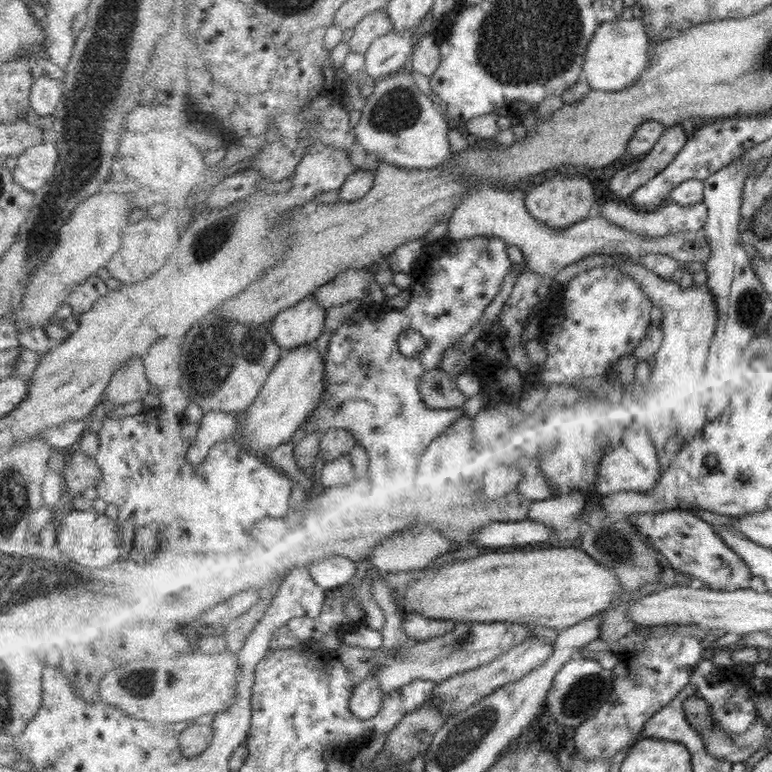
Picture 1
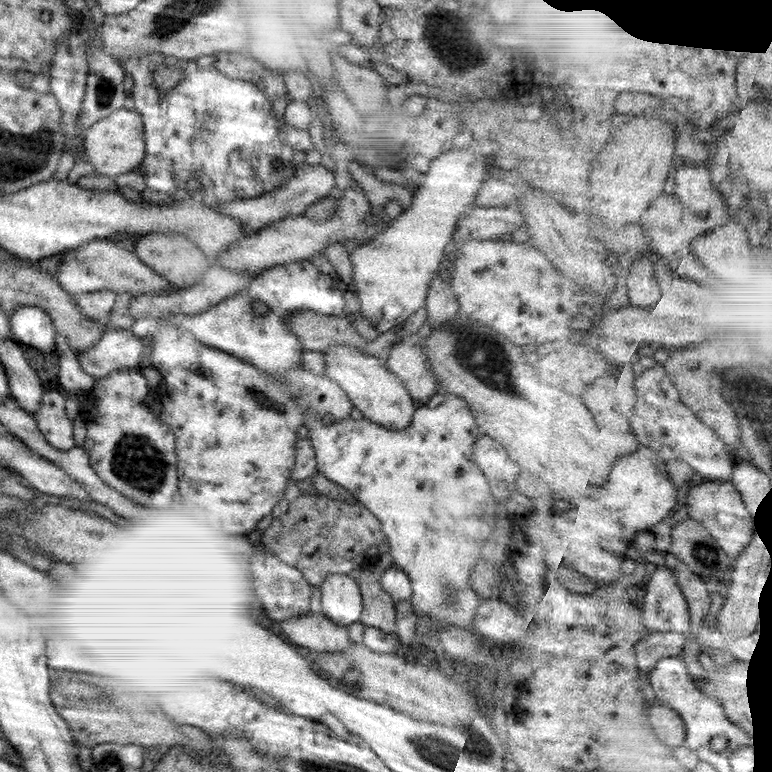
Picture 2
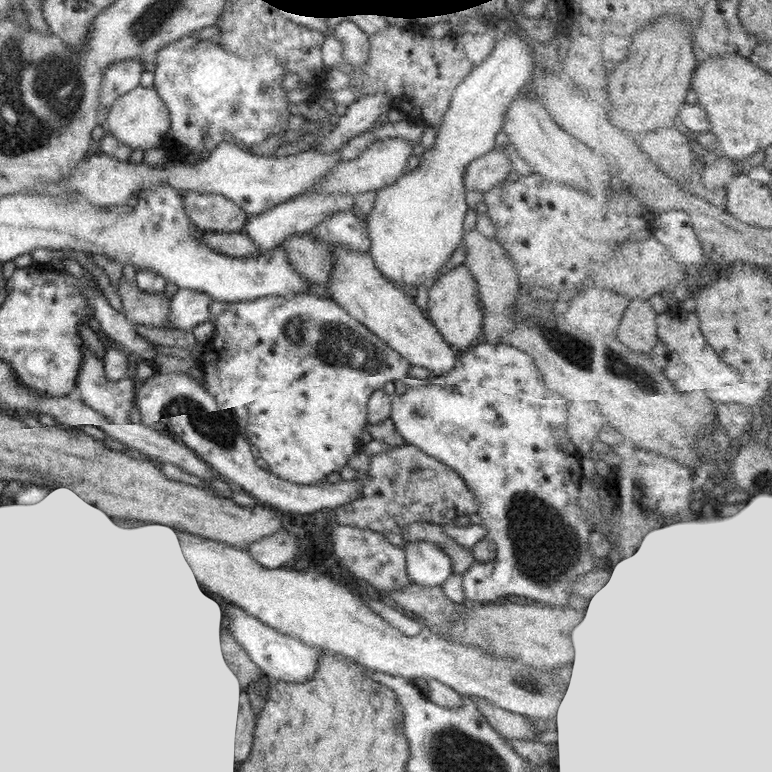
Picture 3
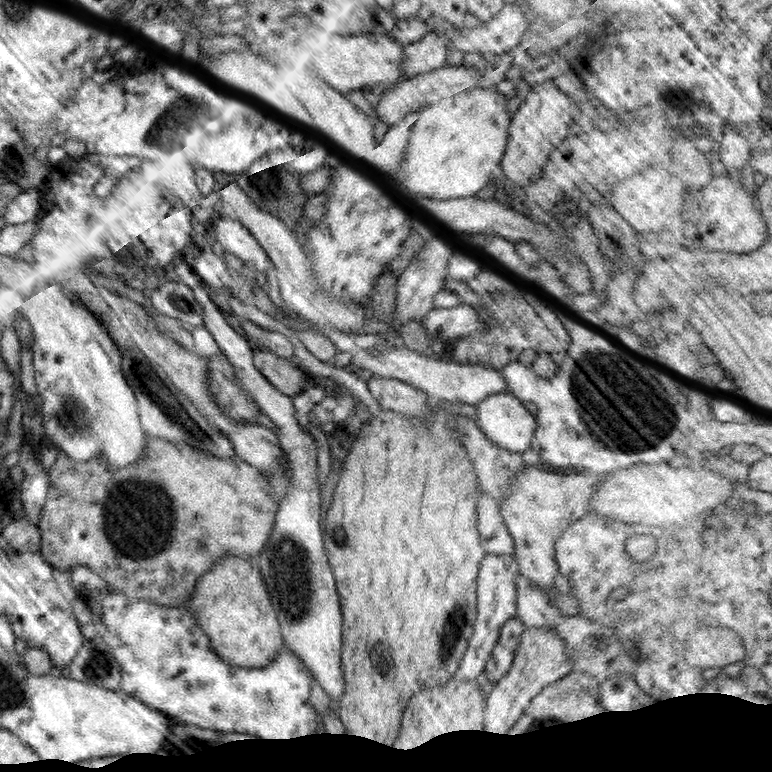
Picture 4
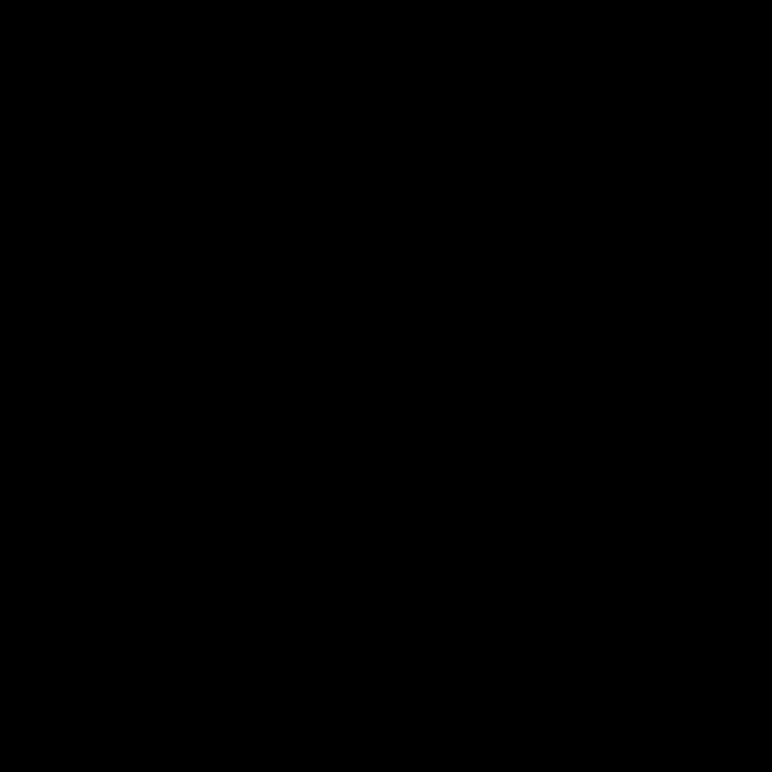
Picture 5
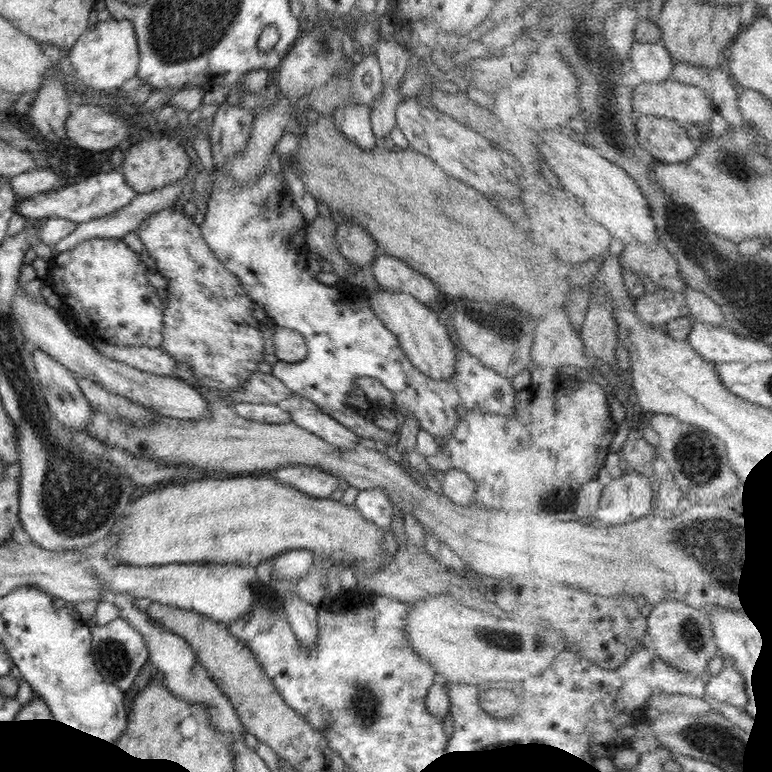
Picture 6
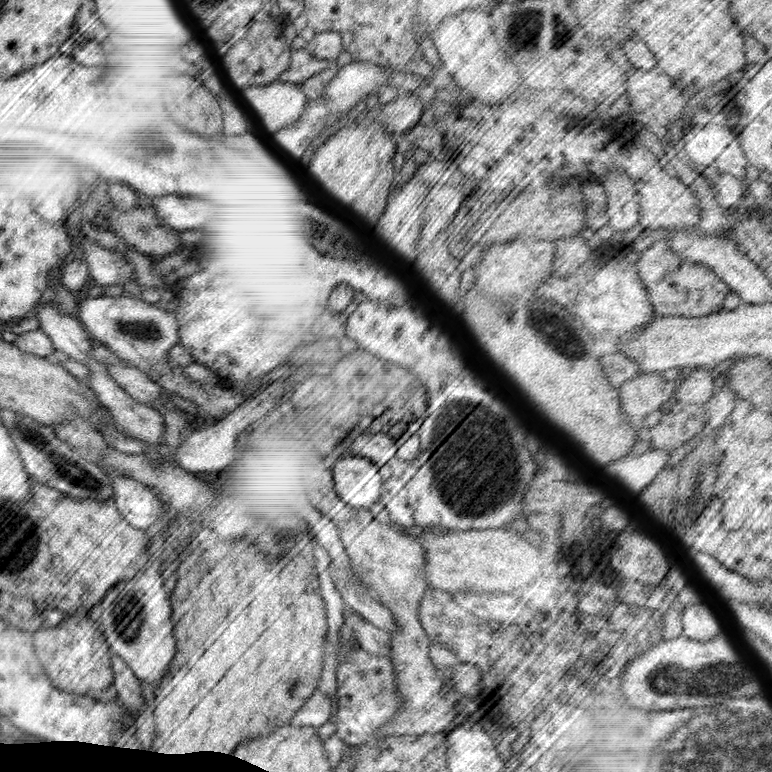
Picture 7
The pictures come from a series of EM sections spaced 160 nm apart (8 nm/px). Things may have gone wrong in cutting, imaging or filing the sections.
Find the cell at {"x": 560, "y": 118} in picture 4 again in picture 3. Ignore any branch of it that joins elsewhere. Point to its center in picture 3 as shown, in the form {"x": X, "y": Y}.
{"x": 454, "y": 305}

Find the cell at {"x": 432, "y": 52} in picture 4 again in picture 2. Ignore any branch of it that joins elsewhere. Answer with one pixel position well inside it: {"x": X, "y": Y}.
{"x": 217, "y": 283}

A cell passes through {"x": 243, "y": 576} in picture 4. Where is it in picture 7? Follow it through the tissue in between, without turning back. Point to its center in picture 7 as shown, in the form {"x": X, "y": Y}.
{"x": 75, "y": 655}

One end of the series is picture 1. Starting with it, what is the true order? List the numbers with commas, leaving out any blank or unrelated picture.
1, 6, 2, 3, 7, 4

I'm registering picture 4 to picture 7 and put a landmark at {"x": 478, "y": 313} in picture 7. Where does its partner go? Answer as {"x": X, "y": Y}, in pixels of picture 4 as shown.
{"x": 634, "y": 232}

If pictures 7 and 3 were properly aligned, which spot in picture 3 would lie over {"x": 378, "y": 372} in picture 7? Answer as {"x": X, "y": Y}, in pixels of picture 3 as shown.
{"x": 435, "y": 467}

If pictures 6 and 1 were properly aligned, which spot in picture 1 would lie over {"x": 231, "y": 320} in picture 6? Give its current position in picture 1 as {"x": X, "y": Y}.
{"x": 489, "y": 361}

